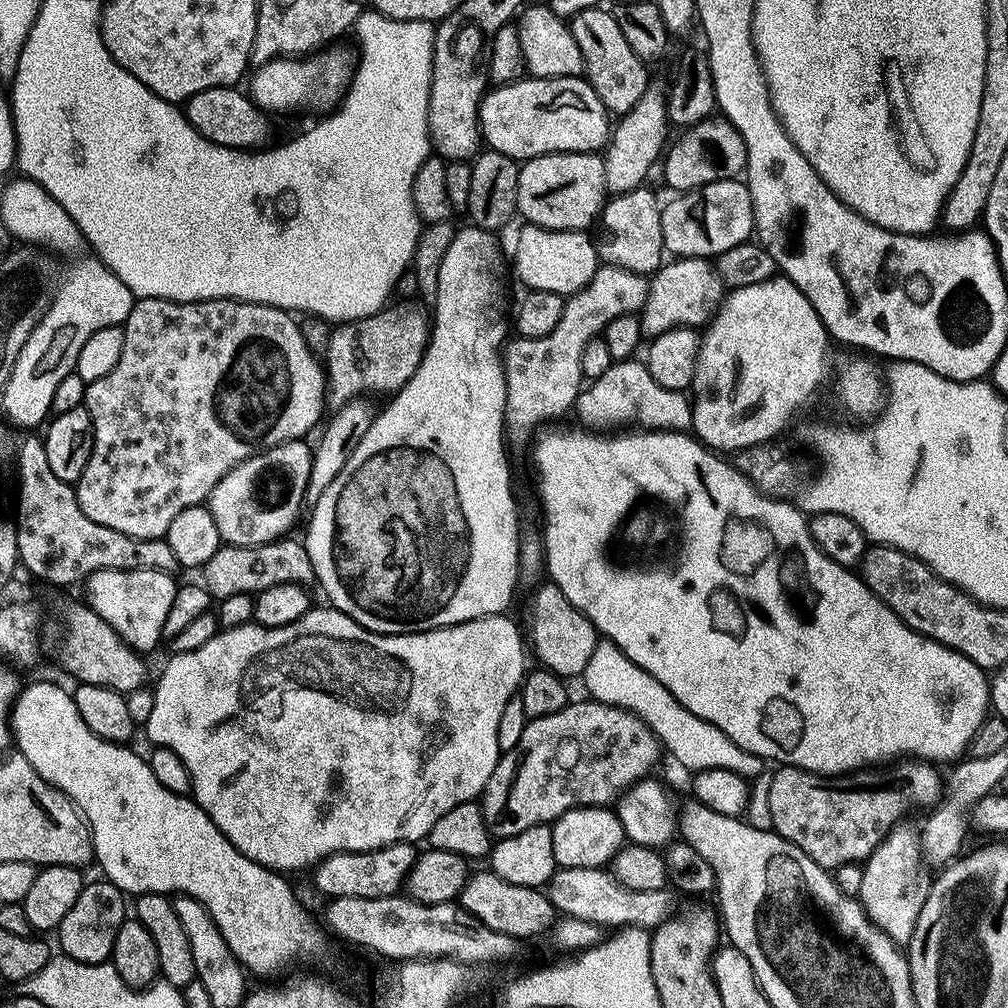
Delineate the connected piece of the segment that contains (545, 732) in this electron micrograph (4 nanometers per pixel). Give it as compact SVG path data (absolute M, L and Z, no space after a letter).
M591 698L583 699L577 704L576 701L569 702L554 714L529 720L522 730L522 738L518 738L518 746L501 755L482 793L486 826L493 837L522 834L522 830L530 830L530 826L539 824L551 825L553 820L575 807L603 808L615 805L627 788L655 773L652 771L660 760L660 752L662 756L659 738L633 712L612 704L600 704Z

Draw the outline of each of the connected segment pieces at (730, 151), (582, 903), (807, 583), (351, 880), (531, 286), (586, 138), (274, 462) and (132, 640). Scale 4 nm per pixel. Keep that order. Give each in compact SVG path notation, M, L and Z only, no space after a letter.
M713 114L707 120L692 125L683 135L680 144L673 148L671 145L662 156L664 180L673 188L673 193L693 192L696 188L719 180L735 180L747 169L746 142L723 115Z
M559 868L546 885L548 900L561 915L594 922L601 928L638 927L654 930L677 911L677 895L668 888L632 891L622 887L604 868Z
M556 428L553 432L548 432L537 442L536 449L532 452L533 458L536 459L536 472L540 475L540 504L544 507L544 536L542 535L542 543L544 545L547 575L550 577L551 583L559 586L562 594L566 594L568 601L578 611L582 612L586 618L590 618L590 622L596 627L597 633L603 639L609 640L611 644L616 644L618 650L622 650L622 654L626 654L626 658L630 658L632 662L642 666L642 670L646 670L654 678L658 678L658 682L662 682L662 686L666 686L673 698L686 710L690 710L690 714L700 716L706 722L718 726L718 730L722 730L722 734L726 734L737 746L750 754L761 757L768 762L777 760L775 763L780 766L804 768L807 772L819 772L821 776L852 774L865 766L880 766L883 760L893 759L892 761L895 761L897 758L919 758L924 762L941 762L940 760L956 762L967 753L968 745L976 737L977 730L984 725L986 713L990 708L990 680L985 669L980 668L974 662L970 662L970 658L958 654L953 648L942 646L937 640L927 640L925 636L920 635L913 628L908 628L865 586L863 580L855 571L838 566L838 562L826 558L826 554L822 554L822 550L814 542L814 538L810 534L805 513L801 512L795 503L773 500L768 496L764 496L739 469L729 461L727 464L726 461L719 460L719 458L724 458L717 455L715 451L709 450L700 443L695 435L688 432L620 430L617 431L620 432L617 436L608 436L612 434L601 434L596 430L580 428Z
M411 843L391 844L375 848L372 852L339 852L321 860L314 869L316 888L325 892L325 897L335 898L386 898L395 896L405 887L405 880L411 874L418 857Z
M525 223L516 240L516 272L528 290L550 290L565 298L581 292L594 278L598 267L598 248L584 230L555 232Z
M559 76L549 80L525 78L485 92L484 100L480 103L480 135L491 151L506 154L517 162L533 160L535 156L545 156L551 152L599 153L608 143L610 113L587 79L580 76Z
M303 439L286 440L273 448L258 450L253 456L247 456L234 470L230 470L214 486L211 496L206 501L206 507L212 512L214 522L218 526L218 534L225 544L265 544L271 540L281 539L292 528L292 523L300 516L300 507L306 504L308 483L312 470L313 449L304 445Z
M98 570L83 581L83 599L134 651L148 654L164 636L166 614L174 602L177 581L158 570Z

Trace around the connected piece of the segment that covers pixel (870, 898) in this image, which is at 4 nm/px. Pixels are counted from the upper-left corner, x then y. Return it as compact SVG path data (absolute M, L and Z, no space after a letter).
M906 825L893 828L863 863L861 889L857 896L871 923L900 946L911 940L934 879L923 859L921 833Z

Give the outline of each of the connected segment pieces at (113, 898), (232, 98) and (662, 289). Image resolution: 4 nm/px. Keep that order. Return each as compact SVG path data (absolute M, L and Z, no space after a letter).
M99 878L85 883L82 894L78 894L78 902L70 906L66 918L62 918L58 935L60 935L59 951L63 955L74 958L83 964L102 964L111 957L114 950L114 938L118 938L118 930L126 919L124 913L125 893L114 886L107 878Z
M236 86L210 87L209 90L199 91L185 101L185 121L195 126L197 133L227 148L239 148L241 150L256 150L263 144L270 132L269 118L251 97L245 92L240 92Z
M698 256L669 259L649 279L646 302L638 313L640 326L648 338L661 335L671 328L699 329L716 315L725 295L724 280L711 259Z

